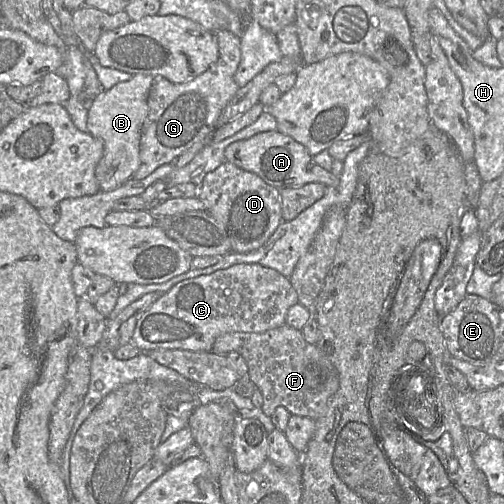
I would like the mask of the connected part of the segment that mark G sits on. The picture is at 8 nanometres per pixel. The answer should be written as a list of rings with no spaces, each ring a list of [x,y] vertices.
[[[227,30],[214,33],[218,44],[218,59],[204,73],[176,84],[162,76],[154,76],[148,95],[148,116],[142,127],[140,167],[133,175],[143,180],[162,165],[172,161],[195,143],[210,139],[218,127],[218,119],[238,91],[234,75],[241,59],[241,37]]]

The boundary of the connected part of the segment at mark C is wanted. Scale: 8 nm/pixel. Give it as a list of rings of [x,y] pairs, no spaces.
[[[257,263],[235,264],[177,283],[158,298],[137,320],[130,343],[141,352],[157,349],[211,351],[215,340],[226,333],[262,333],[286,324],[290,307],[298,303],[297,293],[290,279],[275,269]]]

